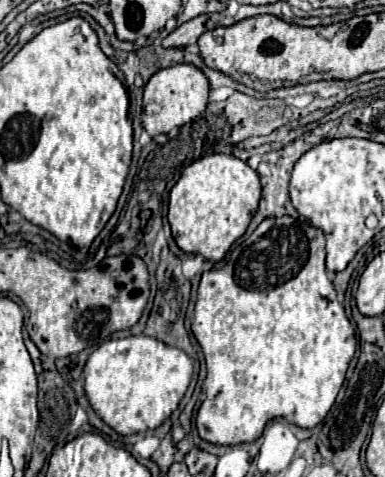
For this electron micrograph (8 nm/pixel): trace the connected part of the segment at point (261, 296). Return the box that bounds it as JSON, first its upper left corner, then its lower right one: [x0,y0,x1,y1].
[192,217,356,445]

